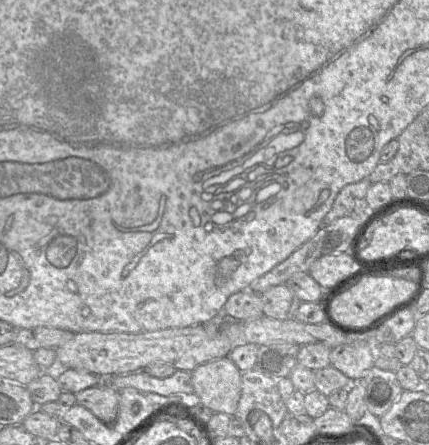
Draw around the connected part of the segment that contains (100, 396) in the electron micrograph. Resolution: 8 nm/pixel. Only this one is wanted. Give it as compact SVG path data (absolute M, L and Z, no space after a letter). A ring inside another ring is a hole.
M97 385L75 394L76 404L91 411L105 423L113 423L118 415L120 391L109 385Z

